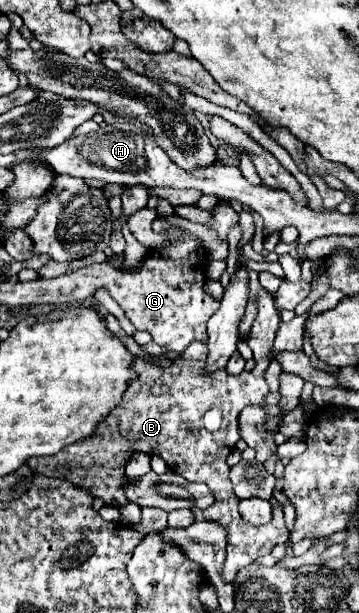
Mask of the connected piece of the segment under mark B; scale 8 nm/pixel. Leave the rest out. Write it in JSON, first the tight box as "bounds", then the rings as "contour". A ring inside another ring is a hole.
{"bounds":[32,270,288,582],"contour":[[[252,270],[250,300],[256,300],[258,304],[258,316],[248,341],[256,362],[252,372],[230,376],[226,368],[220,368],[212,374],[206,374],[204,364],[208,358],[208,348],[204,342],[190,344],[186,352],[182,352],[182,356],[166,370],[136,358],[138,380],[130,384],[124,400],[104,418],[104,422],[100,422],[96,434],[92,438],[80,440],[78,444],[66,446],[62,452],[58,452],[58,456],[42,458],[34,464],[36,468],[32,468],[34,472],[68,480],[78,488],[88,488],[92,496],[102,498],[108,506],[122,506],[126,502],[122,484],[128,460],[136,452],[164,458],[172,472],[184,476],[190,482],[204,482],[210,490],[214,490],[214,506],[191,511],[196,522],[214,520],[218,524],[226,524],[226,530],[230,532],[230,544],[226,548],[226,562],[222,572],[226,582],[234,582],[238,568],[244,568],[254,560],[270,554],[276,544],[286,544],[288,540],[283,506],[280,504],[272,509],[272,520],[266,525],[252,526],[244,522],[238,512],[240,500],[234,494],[228,478],[230,466],[226,464],[226,458],[234,450],[234,444],[240,440],[238,412],[242,412],[242,408],[248,404],[260,404],[266,408],[266,412],[278,412],[278,406],[268,406],[262,402],[262,398],[268,394],[268,384],[264,380],[264,372],[270,366],[268,348],[273,345],[281,317],[274,308],[272,296],[260,286],[258,274]]]}

